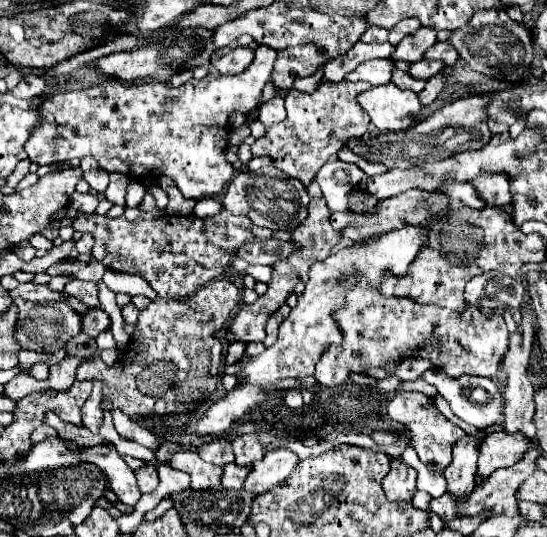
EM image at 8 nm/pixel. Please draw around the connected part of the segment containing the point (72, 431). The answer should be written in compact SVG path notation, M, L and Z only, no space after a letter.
M47 413L47 419L45 419L51 427L57 429L59 437L63 439L71 439L75 441L79 447L89 447L89 445L97 445L97 443L103 443L103 439L95 433L91 433L87 427L83 425L71 425L71 423L65 423L63 419L57 419L55 413Z

